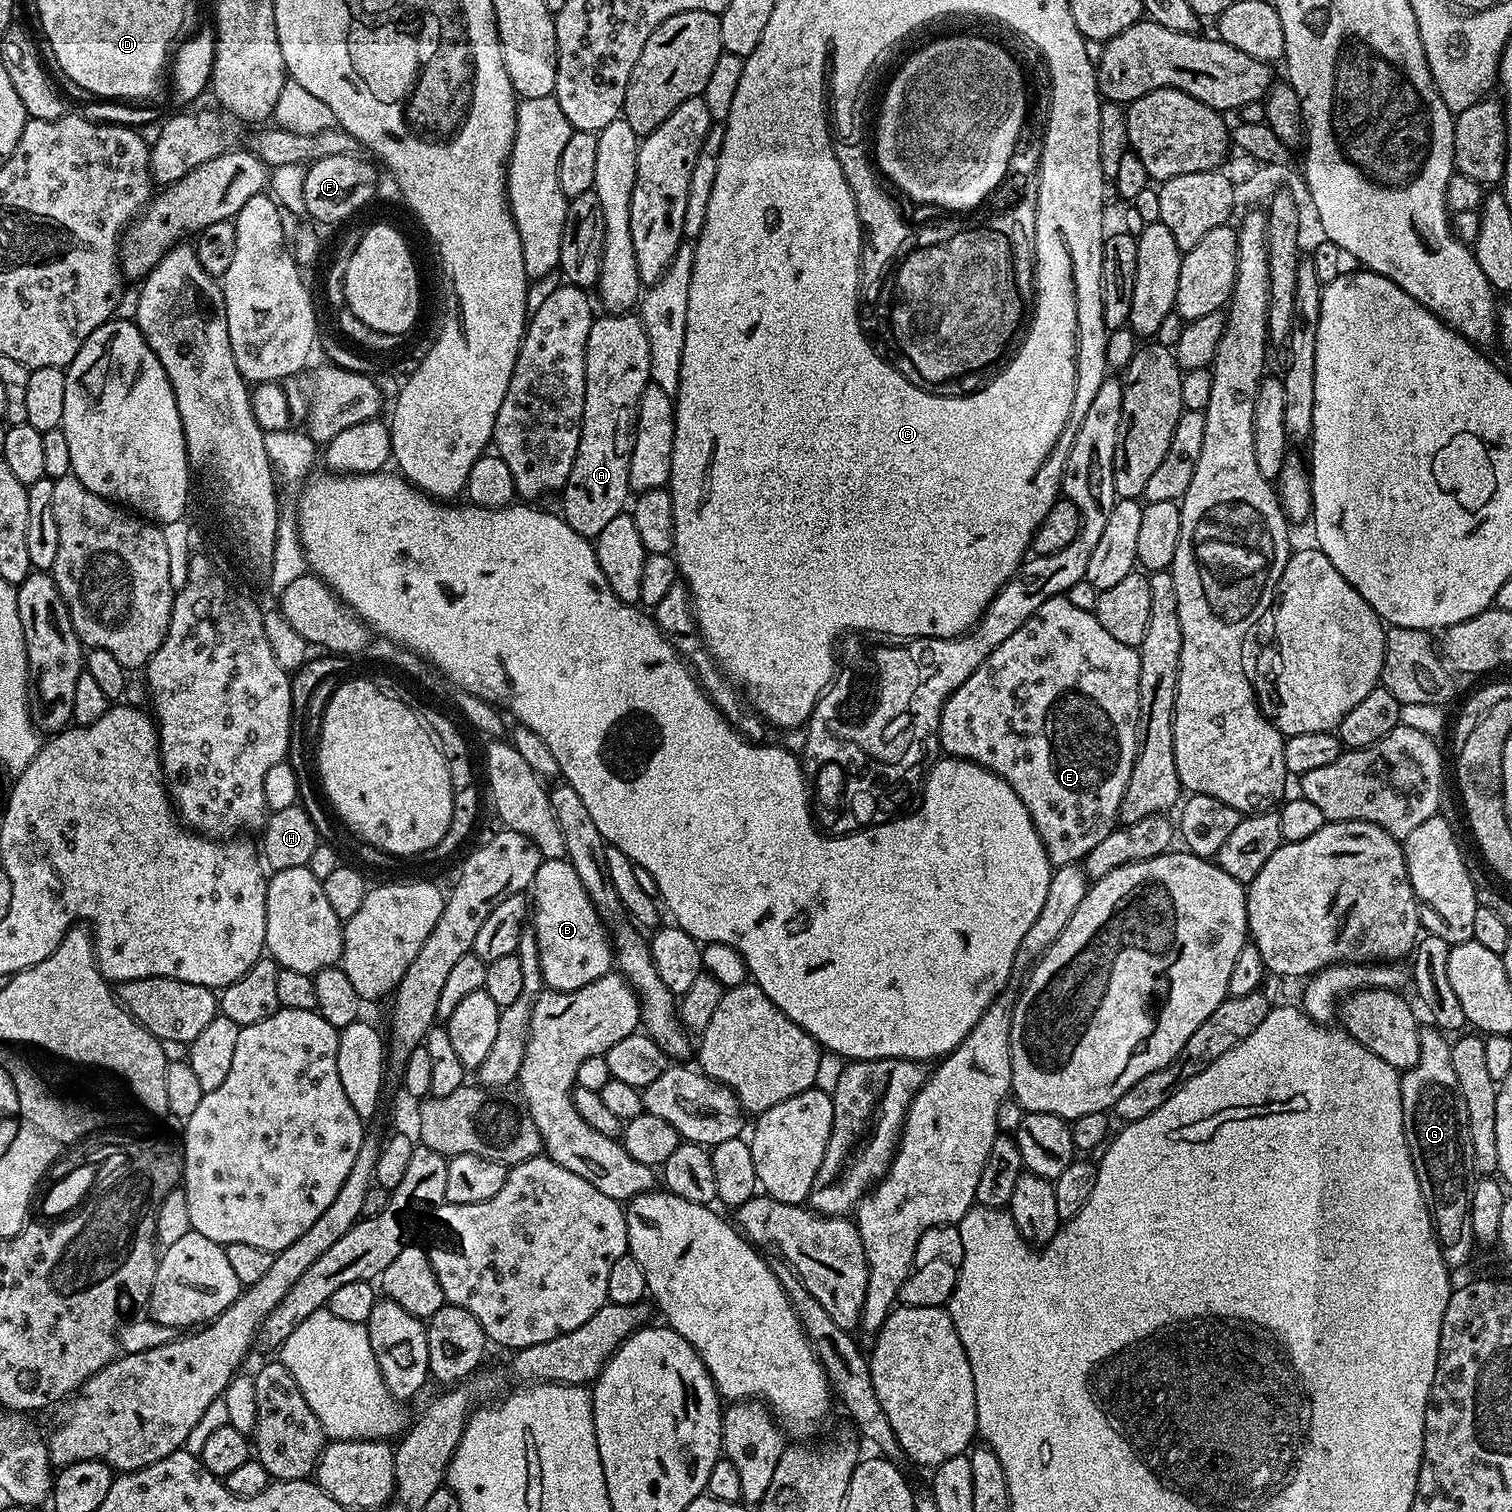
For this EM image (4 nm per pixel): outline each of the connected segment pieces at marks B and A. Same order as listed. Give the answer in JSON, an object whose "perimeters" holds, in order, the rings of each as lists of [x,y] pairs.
{"perimeters":[[[[541,859],[530,889],[530,928],[536,933],[542,978],[551,991],[578,990],[613,971],[614,953],[606,925],[568,859]]],[[[604,314],[604,317],[593,319],[590,338],[586,342],[586,362],[584,363],[584,417],[580,423],[580,441],[578,442],[578,454],[574,458],[574,466],[570,470],[570,478],[564,483],[562,497],[564,496],[564,509],[562,515],[564,521],[578,534],[589,538],[595,538],[602,534],[603,528],[607,526],[614,517],[625,511],[630,500],[630,489],[628,486],[628,475],[630,474],[630,454],[632,453],[632,437],[636,426],[636,411],[642,394],[648,389],[652,379],[650,374],[650,342],[646,342],[646,330],[642,326],[639,315],[636,314]]]]}

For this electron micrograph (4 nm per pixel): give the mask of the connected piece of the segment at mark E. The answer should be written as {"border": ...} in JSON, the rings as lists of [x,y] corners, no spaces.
{"border":[[[1063,595],[1042,602],[1042,606],[1038,606],[1036,613],[1025,624],[1018,626],[1018,630],[1014,630],[1014,634],[1010,634],[1010,638],[1006,638],[1006,642],[1002,642],[1002,646],[998,646],[994,650],[994,654],[990,654],[990,658],[986,658],[986,662],[982,662],[982,666],[978,666],[974,670],[974,674],[970,674],[970,678],[966,678],[966,682],[962,682],[962,686],[958,686],[958,690],[954,690],[948,695],[948,700],[940,711],[938,744],[941,749],[945,748],[948,756],[957,756],[960,760],[973,760],[974,763],[989,768],[991,772],[1000,776],[1012,787],[1014,794],[1018,794],[1018,798],[1022,798],[1026,810],[1030,810],[1030,818],[1042,838],[1048,860],[1052,865],[1059,866],[1080,864],[1084,857],[1090,854],[1090,850],[1094,850],[1094,846],[1098,846],[1098,842],[1102,842],[1102,838],[1106,838],[1106,834],[1110,834],[1118,827],[1122,798],[1126,794],[1126,786],[1130,782],[1132,767],[1136,764],[1136,742],[1139,727],[1139,651],[1118,642],[1118,638],[1113,638],[1102,627],[1102,622],[1098,622],[1095,612],[1078,610],[1078,606],[1074,606],[1074,602],[1070,602],[1067,595]]]}

